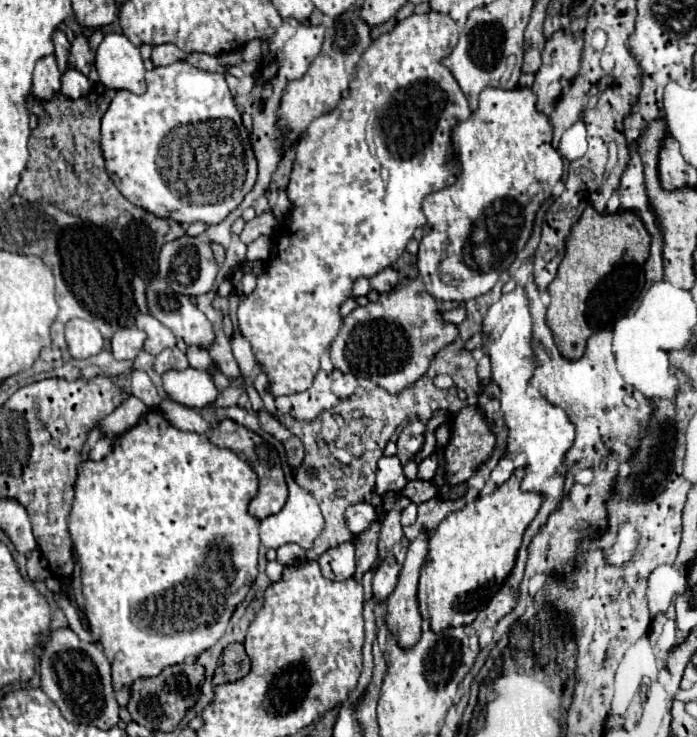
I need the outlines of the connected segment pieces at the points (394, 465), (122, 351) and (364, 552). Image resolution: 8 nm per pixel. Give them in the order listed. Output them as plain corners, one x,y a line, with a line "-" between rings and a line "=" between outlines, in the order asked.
396,456
390,458
380,458
378,460
378,470
376,470
376,486
374,492
380,496
386,490
400,490
406,486
406,478
400,466
400,460
=
120,328
112,336
112,354
116,360
134,360
144,346
144,332
138,328
=
380,520
372,522
368,530
354,538
356,544
356,574
354,578
360,580
366,570
370,570
378,556
378,534
380,534

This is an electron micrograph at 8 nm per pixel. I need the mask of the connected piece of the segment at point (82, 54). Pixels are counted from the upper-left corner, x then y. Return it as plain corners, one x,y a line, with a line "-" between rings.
76,36
76,40
70,46
70,66
80,70
82,74
88,74
94,64
94,52
88,46
86,36

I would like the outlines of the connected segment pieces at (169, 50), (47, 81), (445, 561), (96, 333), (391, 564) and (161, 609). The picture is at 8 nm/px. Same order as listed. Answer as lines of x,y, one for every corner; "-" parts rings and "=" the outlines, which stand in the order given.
160,44
160,46
152,48
154,66
168,66
168,64
178,62
178,60
186,60
186,54
172,44
=
44,56
36,62
34,80
32,80
32,96
38,100
50,100
60,90
60,70
56,66
54,56
=
516,470
508,482
498,486
492,494
470,502
466,508
452,512
446,520
438,524
438,528
428,538
428,556
424,560
424,566
420,570
420,586
418,586
418,606
424,620
430,622
432,632
442,632
450,626
466,626
472,624
478,616
478,612
488,604
488,600
500,590
504,578
514,566
516,552
522,544
522,534
526,526
536,516
542,496
532,492
520,490
520,480
524,476
524,470
=
72,318
66,322
64,328
64,336
66,336
66,344
68,344
68,354
76,360
84,360
90,358
94,354
98,354
104,346
104,338
100,334
100,330
82,318
=
394,556
380,562
372,580
372,592
374,592
376,602
384,602
394,592
396,582
398,582
398,572
400,572
400,566
396,564
=
150,408
144,418
130,428
126,434
118,438
118,444
110,456
106,456
100,462
86,460
82,462
78,470
76,480
76,498
72,504
72,514
68,519
69,534
72,536
72,544
78,556
78,564
82,568
82,586
84,586
84,598
86,598
86,618
90,624
92,634
100,640
104,654
108,656
112,664
112,682
118,690
120,686
128,684
132,686
138,678
156,676
162,672
162,668
180,664
188,656
200,656
204,650
214,646
220,636
226,632
232,612
236,610
238,602
244,600
248,594
258,570
258,520
248,514
248,504
258,492
258,476
254,474
252,466
244,460
240,460
232,450
214,446
206,434
196,432
182,432
168,424
160,408

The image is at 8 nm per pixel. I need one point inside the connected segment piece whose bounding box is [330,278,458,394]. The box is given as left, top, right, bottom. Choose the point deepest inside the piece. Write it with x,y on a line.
390,341

